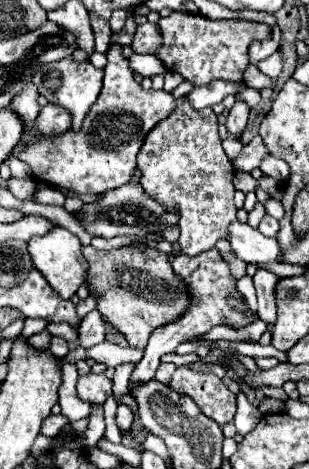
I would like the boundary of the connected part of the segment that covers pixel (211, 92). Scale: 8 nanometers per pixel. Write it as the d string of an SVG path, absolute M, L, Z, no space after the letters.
M212 81L212 85L202 85L202 87L194 87L194 91L188 95L192 101L192 107L196 109L204 109L204 107L212 107L216 103L222 103L228 95L236 95L244 89L246 85L240 83L230 83L230 81Z

